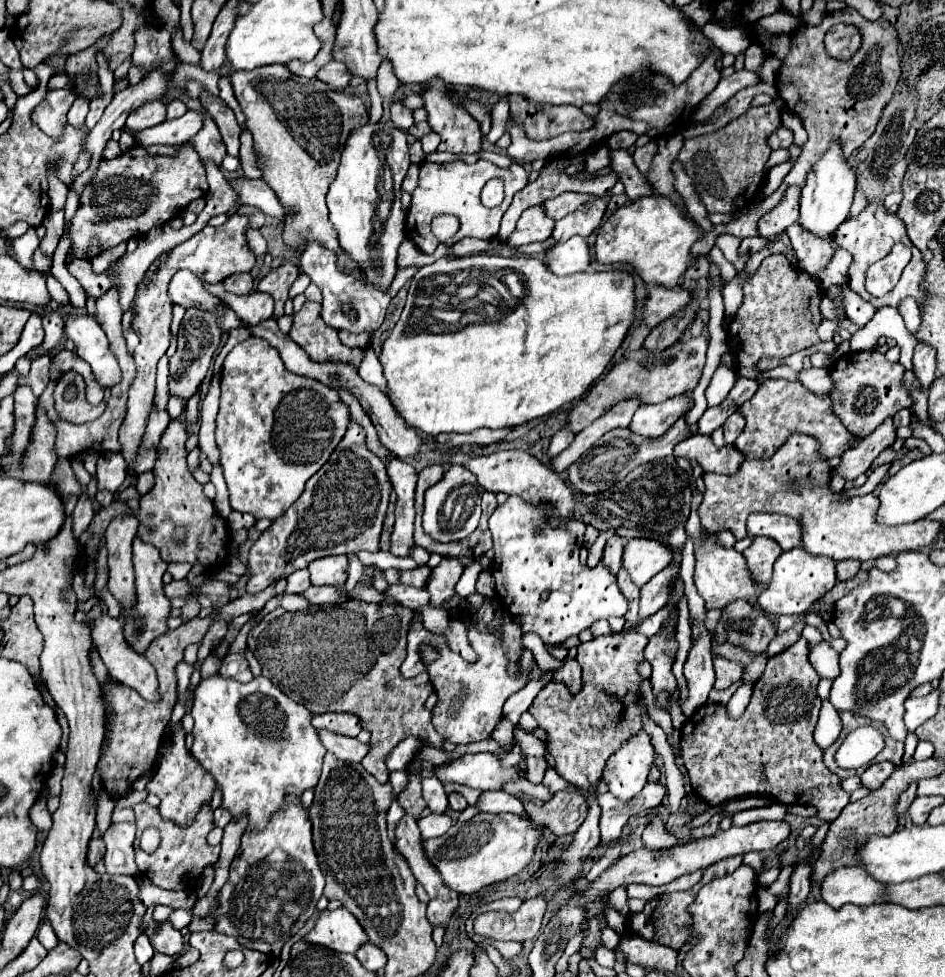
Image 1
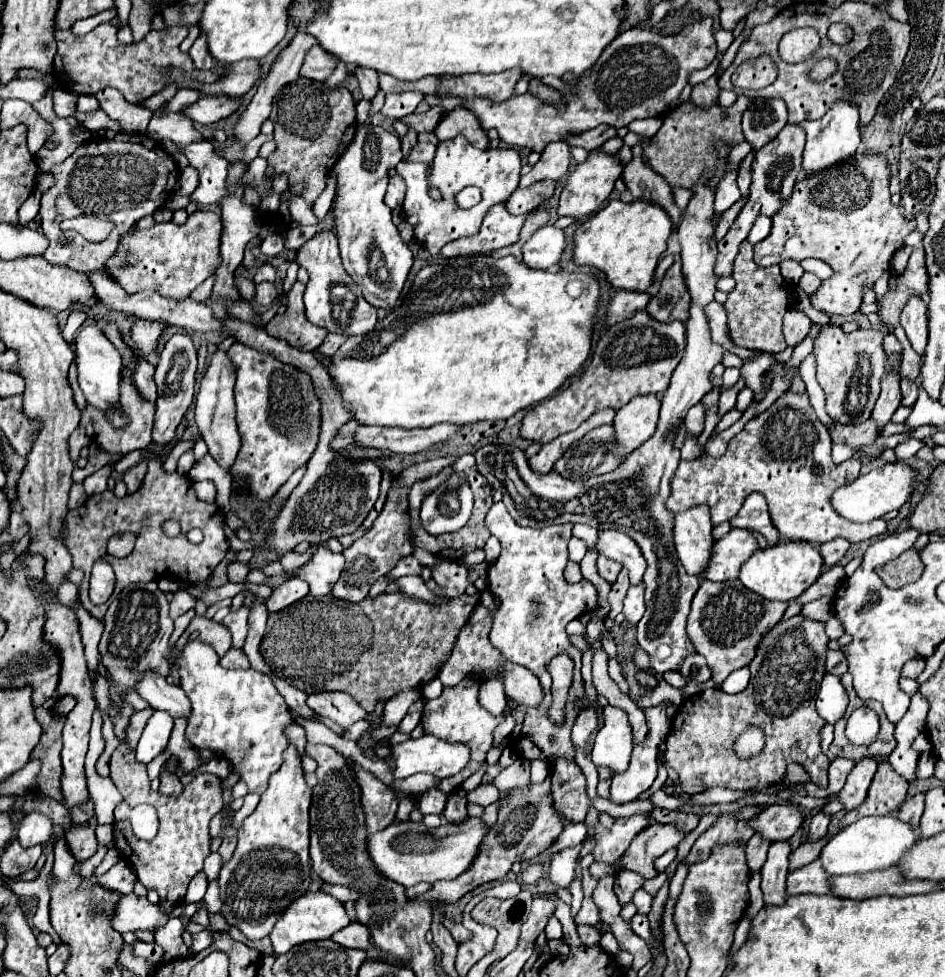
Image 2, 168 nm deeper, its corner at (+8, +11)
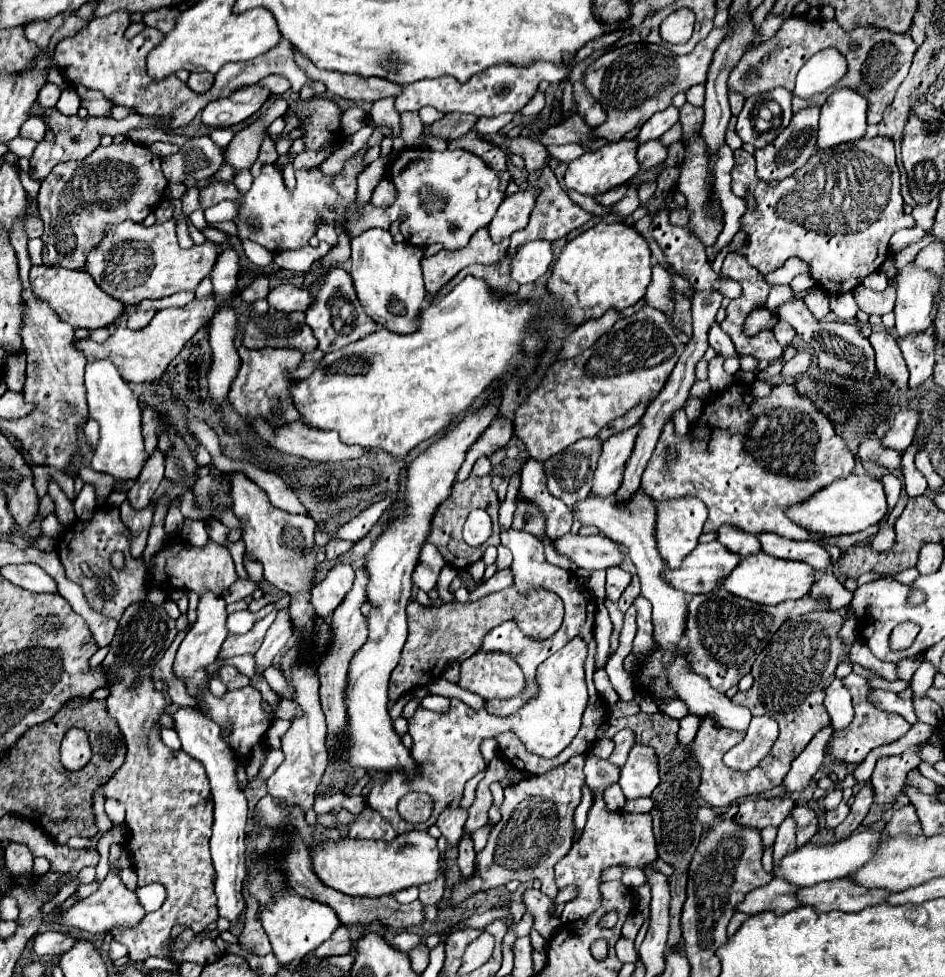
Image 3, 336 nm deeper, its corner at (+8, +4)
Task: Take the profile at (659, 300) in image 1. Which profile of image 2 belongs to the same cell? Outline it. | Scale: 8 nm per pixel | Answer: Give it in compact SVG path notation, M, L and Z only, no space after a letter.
M617 292L605 310L605 324L611 326L631 318L637 310L645 308L649 300L651 296L645 292Z

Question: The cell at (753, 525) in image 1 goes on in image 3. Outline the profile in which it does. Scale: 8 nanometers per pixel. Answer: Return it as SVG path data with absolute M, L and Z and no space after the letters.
M727 525L727 527L721 527L721 529L717 531L717 535L719 535L717 539L719 539L729 551L741 553L743 557L761 553L761 543L759 543L757 535L753 535L753 533L745 533L745 531L737 529L737 527Z

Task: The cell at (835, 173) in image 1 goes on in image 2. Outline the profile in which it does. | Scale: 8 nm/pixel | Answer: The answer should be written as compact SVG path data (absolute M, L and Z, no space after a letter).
M837 100L833 106L827 110L823 118L814 121L803 121L801 124L807 132L807 144L803 152L803 168L807 174L811 172L821 172L841 160L847 160L855 154L859 142L861 142L861 132L859 132L859 110L853 102L847 100Z

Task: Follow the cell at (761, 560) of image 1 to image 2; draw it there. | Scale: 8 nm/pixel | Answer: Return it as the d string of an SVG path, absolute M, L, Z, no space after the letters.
M731 530L713 544L713 562L705 570L705 580L725 582L739 576L741 564L759 548L755 536L747 530Z

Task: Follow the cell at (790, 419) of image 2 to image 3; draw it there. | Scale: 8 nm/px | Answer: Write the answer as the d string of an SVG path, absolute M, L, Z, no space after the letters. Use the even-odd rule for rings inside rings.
M733 383L725 393L719 393L717 399L703 409L699 421L691 425L687 437L677 437L673 431L673 421L669 421L661 433L661 441L645 467L641 477L641 487L659 503L679 499L679 497L697 497L707 509L709 517L705 523L705 533L717 531L721 525L737 525L747 533L775 533L787 539L797 541L821 541L829 539L827 535L817 535L787 517L787 509L795 503L803 503L813 497L819 489L827 487L833 481L845 479L855 469L855 457L845 447L843 439L833 431L831 421L813 405L809 397L801 397L793 385L781 383L773 389L769 397L753 399L749 389L739 383ZM673 449L677 461L663 465L663 455Z

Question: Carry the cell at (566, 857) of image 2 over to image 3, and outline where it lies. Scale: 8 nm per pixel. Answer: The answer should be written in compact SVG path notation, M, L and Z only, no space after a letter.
M587 757L585 761L585 779L589 789L593 791L593 805L587 813L587 823L583 829L583 835L575 845L569 849L569 853L555 865L555 881L559 889L575 887L577 897L565 903L565 909L561 913L561 923L573 923L579 919L587 919L601 907L601 875L611 865L621 865L630 862L630 867L642 867L649 861L657 859L657 845L655 837L651 833L651 817L647 813L635 815L625 811L607 813L603 791L611 785L611 781L619 781L619 767L611 765L609 761L601 761L597 757Z

